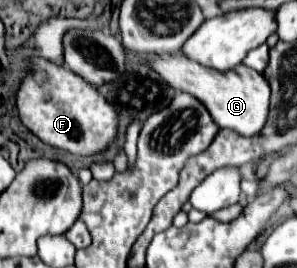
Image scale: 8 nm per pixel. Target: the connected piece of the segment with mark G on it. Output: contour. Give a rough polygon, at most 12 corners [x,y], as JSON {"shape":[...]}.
{"shape":[[184,55],[150,67],[194,95],[218,127],[264,129],[270,85],[238,65],[220,73]]}

